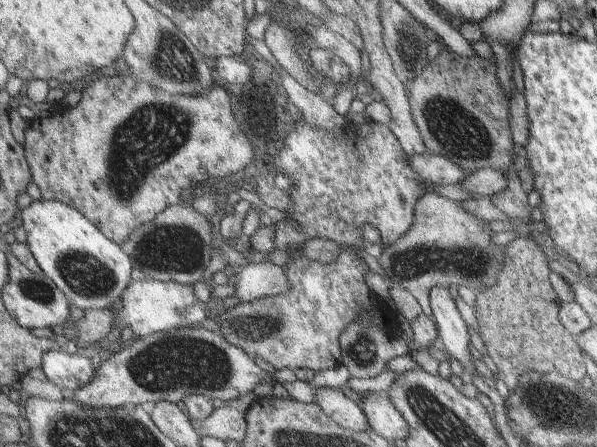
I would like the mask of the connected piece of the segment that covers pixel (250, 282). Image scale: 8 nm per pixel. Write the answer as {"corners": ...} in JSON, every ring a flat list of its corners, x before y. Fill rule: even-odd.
{"corners":[[259,262,248,264,238,271,236,277,239,281,235,284,237,295,241,303,252,303,260,298,268,296,279,296,288,292,291,288,291,283,285,274,282,266,272,264,271,262]]}

